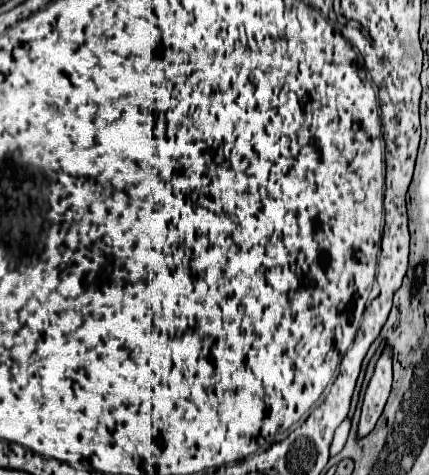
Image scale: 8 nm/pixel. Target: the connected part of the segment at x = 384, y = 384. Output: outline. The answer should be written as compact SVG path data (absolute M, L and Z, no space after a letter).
M386 348L376 364L374 376L368 384L368 390L364 394L364 404L362 404L362 418L358 426L358 436L366 436L376 420L380 418L384 404L390 394L390 384L392 384L392 360L390 360L390 350Z

